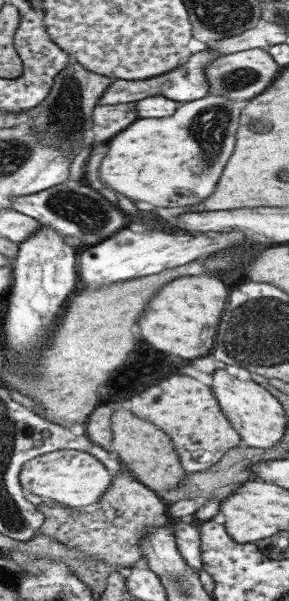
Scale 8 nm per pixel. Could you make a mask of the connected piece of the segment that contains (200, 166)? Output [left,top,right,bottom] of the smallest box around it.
[98,94,241,207]

